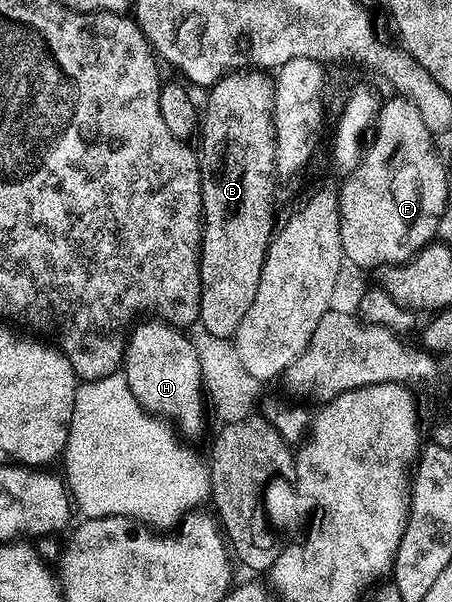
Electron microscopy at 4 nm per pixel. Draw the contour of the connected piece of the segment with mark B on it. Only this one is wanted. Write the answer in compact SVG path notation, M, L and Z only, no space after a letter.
M237 69L229 70L222 78L219 79L217 83L214 84L207 92L208 95L208 104L203 104L202 107L202 134L199 136L200 139L200 149L199 151L199 159L198 162L200 164L200 188L202 189L202 205L204 206L204 237L200 240L200 318L199 321L206 325L206 329L210 331L210 333L214 334L215 337L224 338L231 340L233 336L236 335L236 330L238 329L238 325L242 325L242 317L246 317L246 309L250 309L250 305L254 305L254 293L258 289L258 285L260 284L260 275L264 271L264 259L268 255L268 247L271 246L272 240L274 238L274 227L272 231L272 214L276 211L276 187L278 188L278 180L276 177L276 163L275 163L275 149L276 149L276 137L275 137L275 123L274 117L272 114L274 113L274 101L275 101L275 87L276 84L274 82L273 76L269 74L267 70L264 69L252 69L254 71L236 71Z

